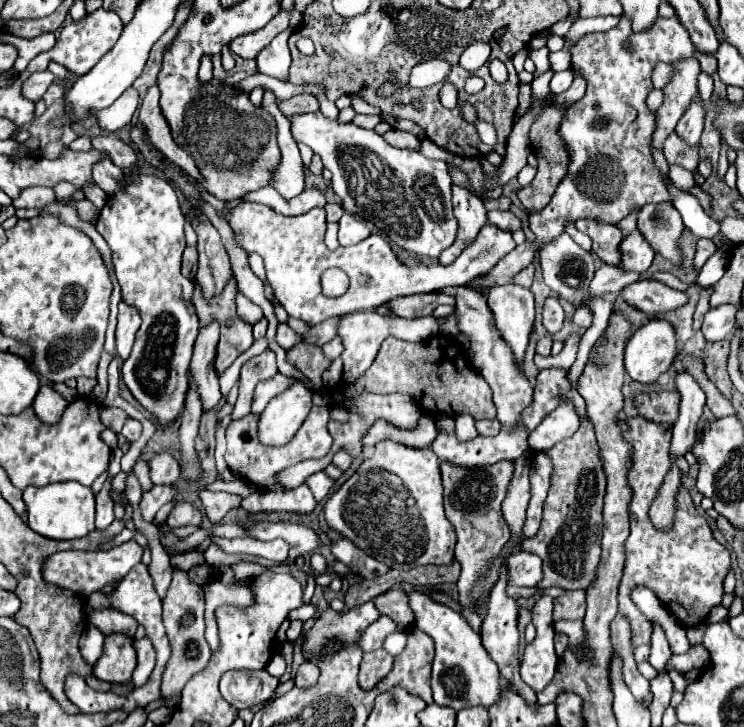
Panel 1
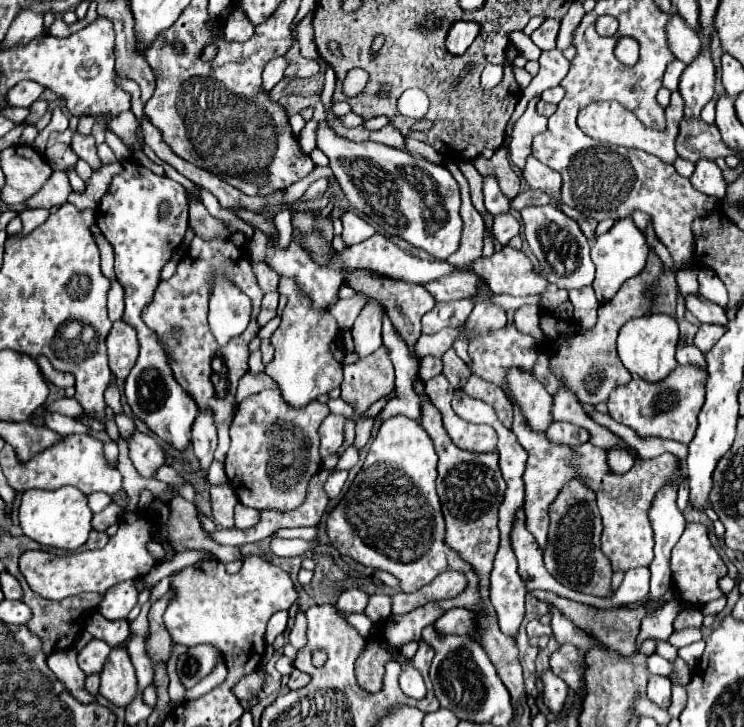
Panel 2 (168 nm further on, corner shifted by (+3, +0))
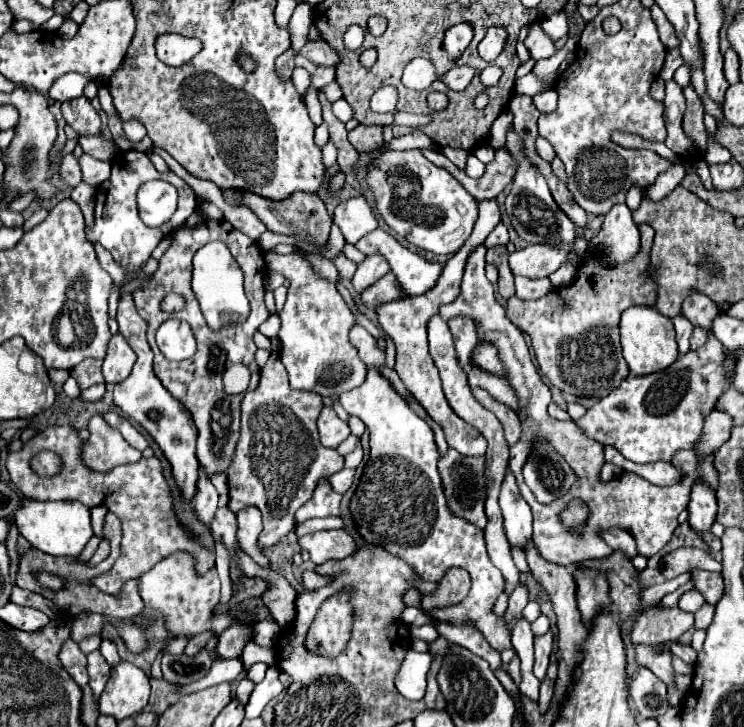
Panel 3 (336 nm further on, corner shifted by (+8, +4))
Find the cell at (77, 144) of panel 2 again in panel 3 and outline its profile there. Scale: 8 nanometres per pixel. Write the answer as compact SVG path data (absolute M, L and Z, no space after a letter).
M84 95L64 101L62 115L66 123L78 131L78 135L96 135L100 131L100 115Z

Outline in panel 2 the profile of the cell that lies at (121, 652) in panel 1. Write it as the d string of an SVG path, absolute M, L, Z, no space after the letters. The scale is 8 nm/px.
M123 647L111 649L103 671L99 693L119 707L127 707L137 695L137 679L133 663Z

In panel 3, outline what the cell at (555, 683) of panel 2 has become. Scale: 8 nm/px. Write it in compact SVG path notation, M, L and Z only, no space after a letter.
M548 631L540 637L534 637L534 653L536 653L536 663L534 663L534 675L538 679L546 677L546 667L548 667L548 659L552 653L552 645L554 645L554 633Z

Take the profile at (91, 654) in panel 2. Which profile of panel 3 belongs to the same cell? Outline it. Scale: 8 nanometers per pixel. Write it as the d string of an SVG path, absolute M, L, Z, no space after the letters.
M94 651L88 655L88 675L90 675L90 687L94 693L94 701L98 701L100 693L104 691L104 685L110 675L110 667L100 655L100 651Z

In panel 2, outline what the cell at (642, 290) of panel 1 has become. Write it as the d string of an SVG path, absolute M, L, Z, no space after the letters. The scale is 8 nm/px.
M683 295L685 299L685 309L691 311L701 323L717 323L717 325L727 325L727 315L725 309L719 307L717 303L711 303L703 297L697 295Z

